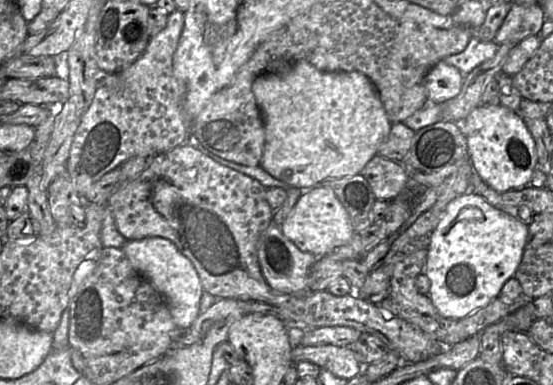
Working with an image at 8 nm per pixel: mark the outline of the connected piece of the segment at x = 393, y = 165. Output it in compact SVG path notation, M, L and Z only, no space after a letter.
M381 155L373 157L361 172L378 200L392 201L406 186L409 176L401 162Z

